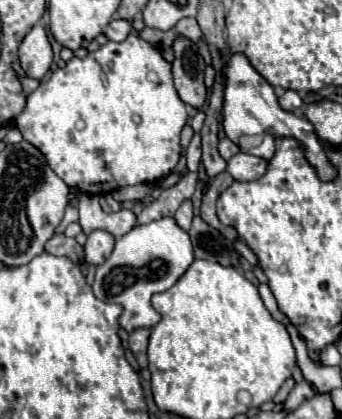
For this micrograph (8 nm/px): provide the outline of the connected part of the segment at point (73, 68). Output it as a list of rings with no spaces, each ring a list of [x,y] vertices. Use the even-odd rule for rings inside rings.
[[[134,33],[120,43],[108,41],[84,59],[72,57],[64,69],[52,73],[52,79],[38,85],[16,119],[18,131],[46,157],[50,169],[66,185],[90,195],[110,193],[136,183],[154,183],[166,177],[180,159],[180,131],[186,123],[186,105],[174,89],[170,63],[162,59],[154,45]]]

